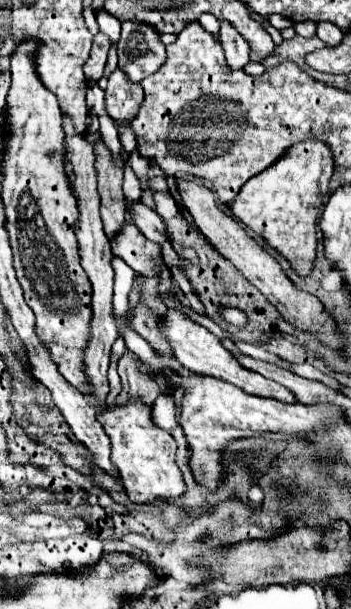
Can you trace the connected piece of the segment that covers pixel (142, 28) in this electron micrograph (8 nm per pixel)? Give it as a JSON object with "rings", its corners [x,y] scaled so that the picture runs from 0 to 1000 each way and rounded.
{"rings":[[[353,34],[336,71],[336,107],[365,120],[376,133],[450,117],[473,97],[473,74],[456,67],[456,54],[416,38]]]}

